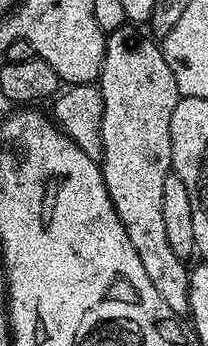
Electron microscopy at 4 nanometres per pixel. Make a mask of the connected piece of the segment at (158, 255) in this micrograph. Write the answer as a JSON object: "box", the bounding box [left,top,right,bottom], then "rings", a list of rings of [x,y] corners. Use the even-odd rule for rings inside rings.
{"box":[98,26,190,314],"rings":[[[125,26],[107,33],[104,42],[104,61],[98,87],[102,96],[102,146],[104,154],[99,161],[100,171],[104,174],[104,185],[114,202],[114,210],[126,226],[126,238],[134,246],[142,266],[146,269],[146,278],[154,282],[154,290],[162,297],[162,302],[178,314],[188,312],[190,298],[190,268],[185,260],[174,254],[170,241],[166,239],[166,226],[162,215],[162,182],[172,172],[172,143],[170,142],[170,118],[174,106],[180,99],[180,91],[166,66],[164,49],[151,35],[143,36],[136,26]]]}

